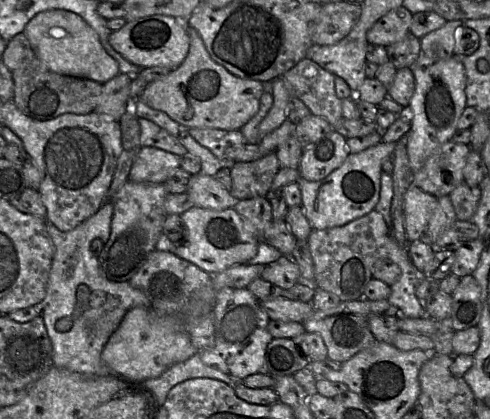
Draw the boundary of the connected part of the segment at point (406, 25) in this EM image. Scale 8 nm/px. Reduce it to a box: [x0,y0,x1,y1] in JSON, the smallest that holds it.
[367,6,413,47]

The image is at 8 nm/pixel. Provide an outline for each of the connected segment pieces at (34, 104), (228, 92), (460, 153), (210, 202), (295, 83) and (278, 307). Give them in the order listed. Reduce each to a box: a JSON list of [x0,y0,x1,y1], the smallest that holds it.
[[1,32,102,121],[137,22,266,130],[413,140,470,198],[186,173,238,210],[282,57,343,126],[259,296,315,323]]

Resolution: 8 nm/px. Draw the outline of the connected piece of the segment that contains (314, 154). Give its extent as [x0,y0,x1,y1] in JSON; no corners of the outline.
[298,130,349,181]

